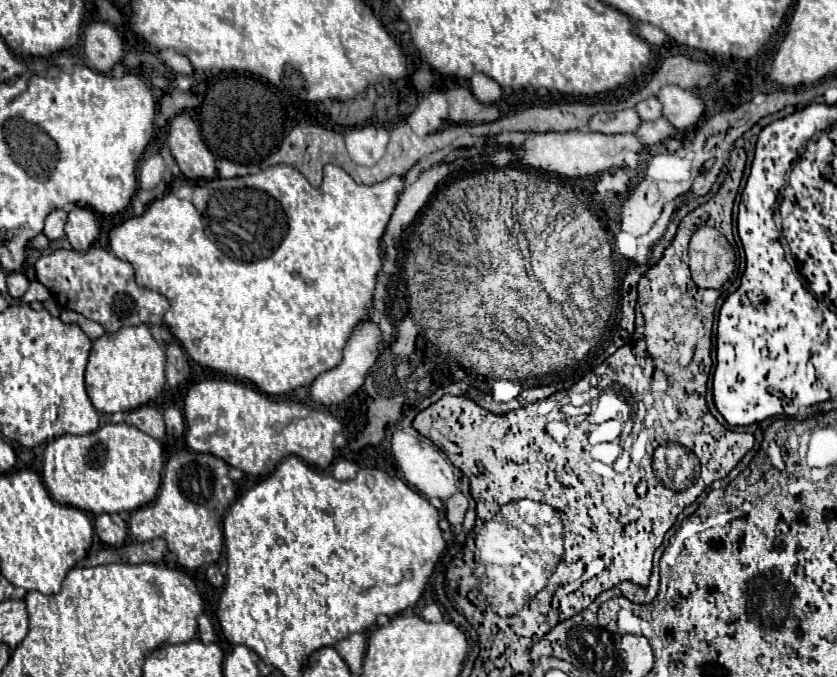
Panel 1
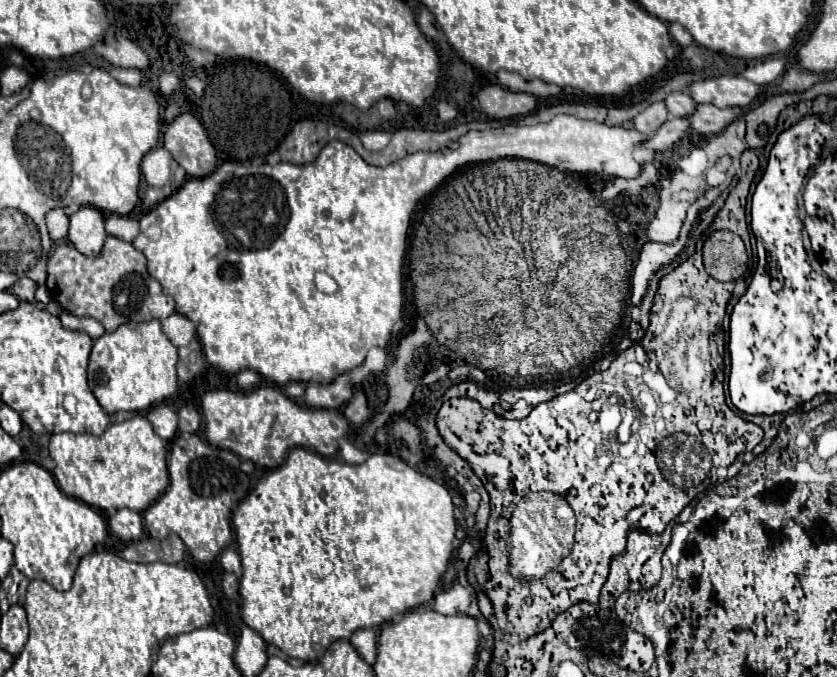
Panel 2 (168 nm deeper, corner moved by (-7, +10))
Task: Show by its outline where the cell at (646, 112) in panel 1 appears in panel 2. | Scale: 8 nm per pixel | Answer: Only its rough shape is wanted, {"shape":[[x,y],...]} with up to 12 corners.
{"shape":[[671,92],[663,104],[671,116],[685,116],[695,102],[685,92]]}

